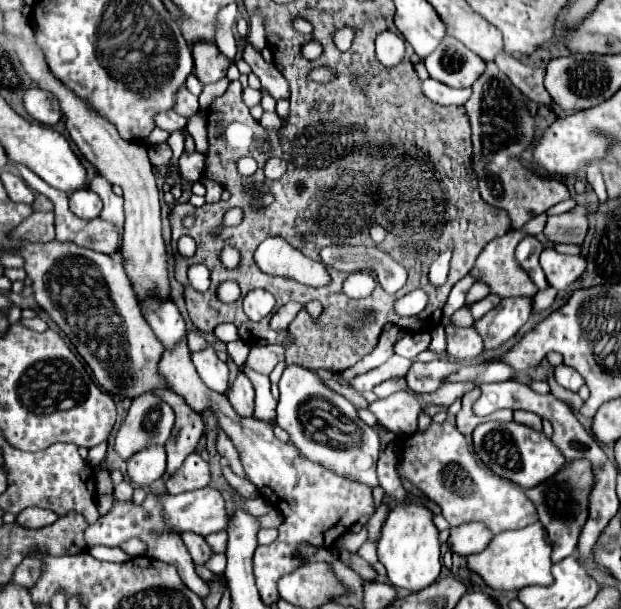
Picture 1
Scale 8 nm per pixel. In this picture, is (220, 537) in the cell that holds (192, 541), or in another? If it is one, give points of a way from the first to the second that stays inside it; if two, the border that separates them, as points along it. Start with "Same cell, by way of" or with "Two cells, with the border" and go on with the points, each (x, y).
Two cells, with the border (205, 537), (206, 542), (212, 547), (212, 550), (215, 553)

